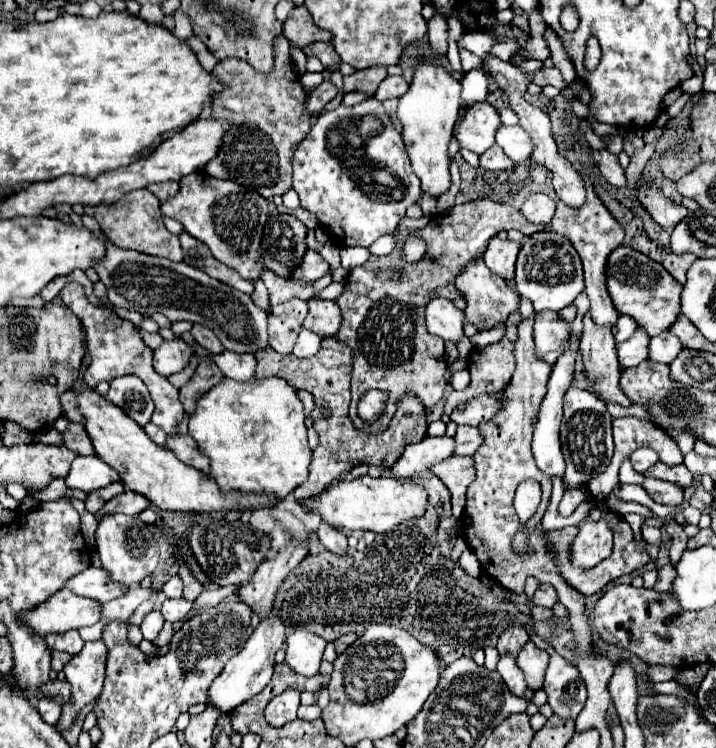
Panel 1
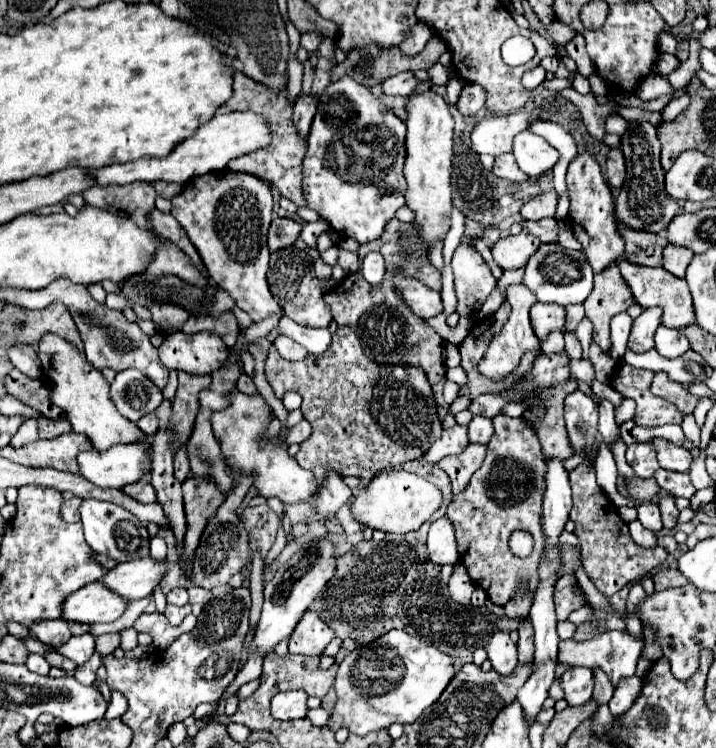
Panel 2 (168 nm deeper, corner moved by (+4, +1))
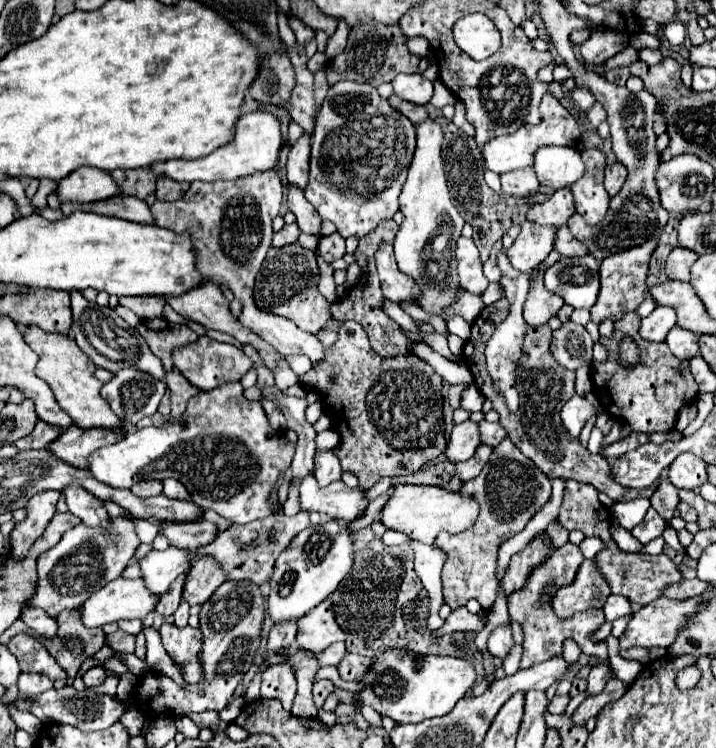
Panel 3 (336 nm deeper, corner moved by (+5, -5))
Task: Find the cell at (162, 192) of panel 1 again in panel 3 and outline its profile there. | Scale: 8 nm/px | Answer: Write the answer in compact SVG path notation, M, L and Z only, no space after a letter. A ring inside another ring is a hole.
M158 177L158 181L156 181L156 199L160 199L160 201L176 201L176 199L184 197L188 187L190 187L188 183L172 183L172 179Z

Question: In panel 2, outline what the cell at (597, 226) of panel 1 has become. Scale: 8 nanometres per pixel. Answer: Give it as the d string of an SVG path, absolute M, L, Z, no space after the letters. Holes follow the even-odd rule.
M577 153L575 159L569 163L567 169L567 193L571 199L569 207L569 219L573 223L573 233L579 239L579 243L585 247L585 255L593 267L595 273L603 271L611 263L615 263L625 249L625 243L617 231L617 223L613 219L613 191L607 185L599 163L591 153Z

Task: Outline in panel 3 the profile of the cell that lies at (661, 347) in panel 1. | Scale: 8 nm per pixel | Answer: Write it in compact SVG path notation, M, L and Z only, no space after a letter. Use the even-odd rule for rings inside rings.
M680 327L670 329L670 333L666 335L666 345L670 347L672 355L680 361L688 361L698 355L698 335Z

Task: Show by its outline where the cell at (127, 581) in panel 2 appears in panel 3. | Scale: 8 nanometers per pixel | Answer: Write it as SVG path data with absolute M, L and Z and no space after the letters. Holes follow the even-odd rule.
M166 549L166 551L150 551L142 561L142 581L146 589L154 595L162 595L168 591L170 583L184 571L188 571L192 565L192 557L186 551L180 549Z

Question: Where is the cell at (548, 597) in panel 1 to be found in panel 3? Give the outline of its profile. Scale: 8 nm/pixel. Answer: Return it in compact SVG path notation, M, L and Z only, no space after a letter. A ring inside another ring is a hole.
M586 559L574 581L556 591L552 609L558 619L570 619L572 615L588 609L602 609L608 595L608 583L604 583L602 575L596 571L594 559Z

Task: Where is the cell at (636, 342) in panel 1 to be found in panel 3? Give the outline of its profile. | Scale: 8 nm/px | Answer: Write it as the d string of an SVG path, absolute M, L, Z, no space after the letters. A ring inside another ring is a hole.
M656 307L648 317L640 323L640 337L646 341L664 341L664 335L676 325L676 313L672 307Z

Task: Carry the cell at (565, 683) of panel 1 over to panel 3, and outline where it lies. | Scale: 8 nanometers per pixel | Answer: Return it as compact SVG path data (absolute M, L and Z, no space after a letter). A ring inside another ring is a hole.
M596 665L596 667L592 667L592 671L590 671L588 679L586 679L586 691L584 693L588 697L598 695L604 689L604 685L606 685L606 681L610 677L612 677L612 671L610 671L608 665Z

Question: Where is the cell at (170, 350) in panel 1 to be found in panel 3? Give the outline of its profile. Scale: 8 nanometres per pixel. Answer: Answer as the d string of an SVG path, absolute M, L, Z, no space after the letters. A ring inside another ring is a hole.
M198 337L198 341L174 349L172 351L172 361L174 361L174 367L192 385L196 385L202 391L210 391L210 389L214 389L222 383L228 383L228 381L240 381L242 375L254 365L252 359L248 359L244 353L240 355L240 349L236 345L220 343L220 341L214 341L210 337Z

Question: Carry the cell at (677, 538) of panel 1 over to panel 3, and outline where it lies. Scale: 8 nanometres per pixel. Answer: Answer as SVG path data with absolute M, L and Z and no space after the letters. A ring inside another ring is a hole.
M662 479L656 493L650 497L650 503L666 521L670 521L676 515L676 509L680 503L676 487L672 483L668 483L668 479Z

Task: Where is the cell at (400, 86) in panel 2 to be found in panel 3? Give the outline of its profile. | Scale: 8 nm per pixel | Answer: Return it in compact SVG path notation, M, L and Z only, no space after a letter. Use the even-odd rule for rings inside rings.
M414 73L414 75L396 75L396 79L392 81L394 87L394 95L398 95L400 99L406 99L410 103L418 103L424 105L430 101L432 97L432 81L426 81L422 75Z

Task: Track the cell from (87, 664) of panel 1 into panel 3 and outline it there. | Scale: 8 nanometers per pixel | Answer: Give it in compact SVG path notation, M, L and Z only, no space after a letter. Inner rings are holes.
M100 665L88 669L88 671L82 675L82 681L86 683L86 687L98 687L98 685L102 685L104 679L106 679L106 673L104 673L104 669L102 669Z

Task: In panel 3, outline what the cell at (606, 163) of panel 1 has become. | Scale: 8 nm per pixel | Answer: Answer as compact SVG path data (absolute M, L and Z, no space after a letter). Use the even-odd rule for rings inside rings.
M614 163L610 167L606 167L606 179L604 179L604 187L610 193L610 197L614 197L620 187L626 181L626 167L622 163Z

